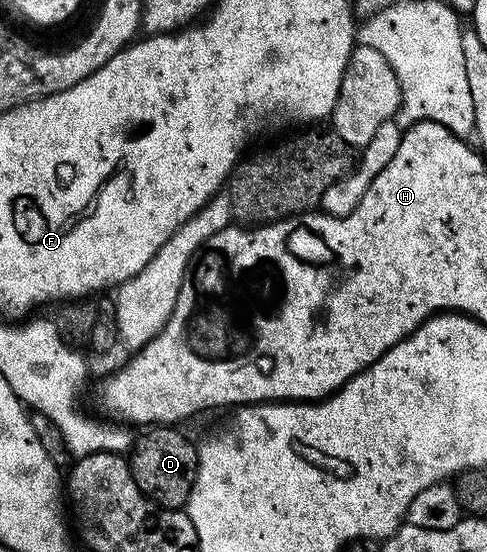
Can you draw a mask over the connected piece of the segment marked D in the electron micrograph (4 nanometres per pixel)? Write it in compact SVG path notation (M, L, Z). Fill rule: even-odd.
M176 426L149 427L141 431L144 433L140 437L137 435L133 439L126 456L134 482L138 482L138 490L142 490L142 494L146 494L146 498L150 498L160 508L183 509L194 486L198 448L180 430Z

